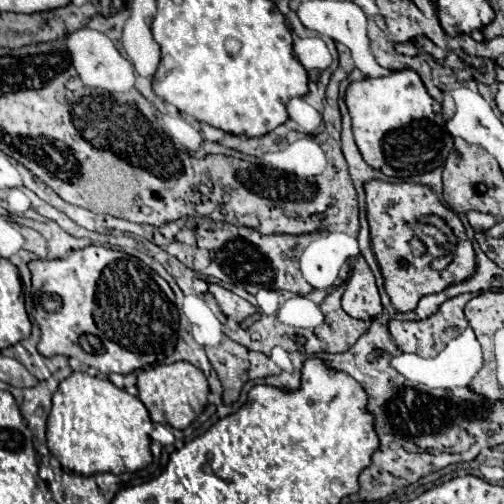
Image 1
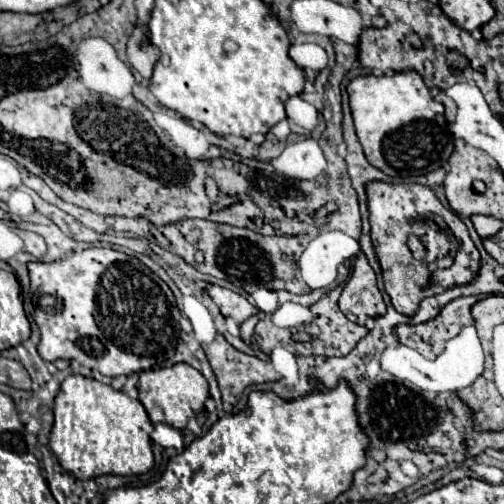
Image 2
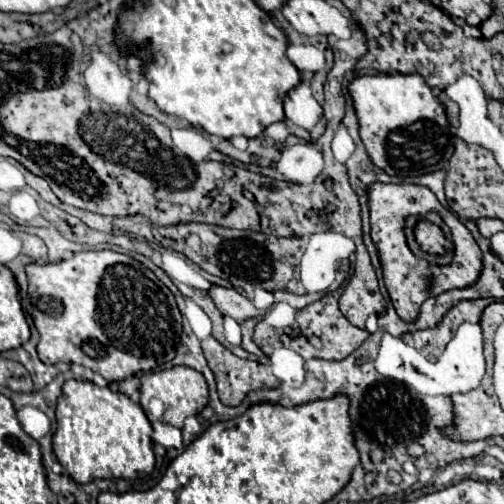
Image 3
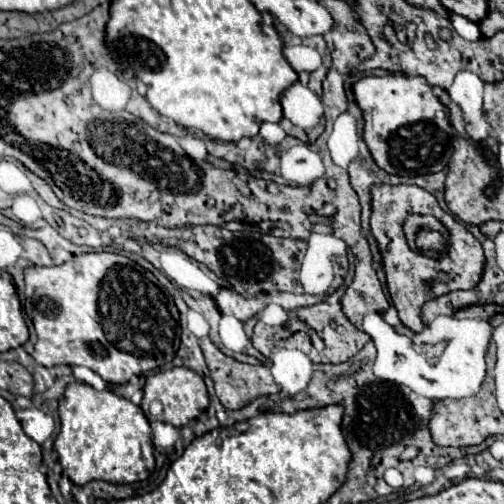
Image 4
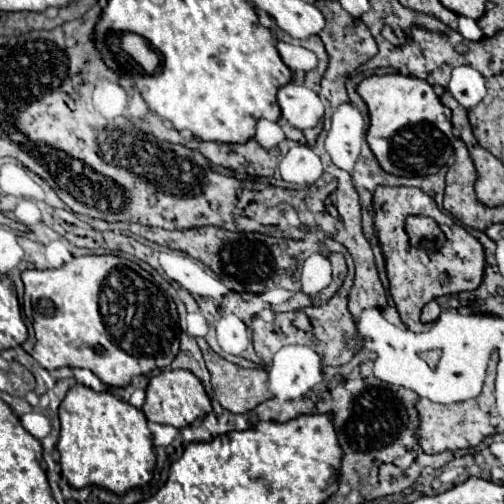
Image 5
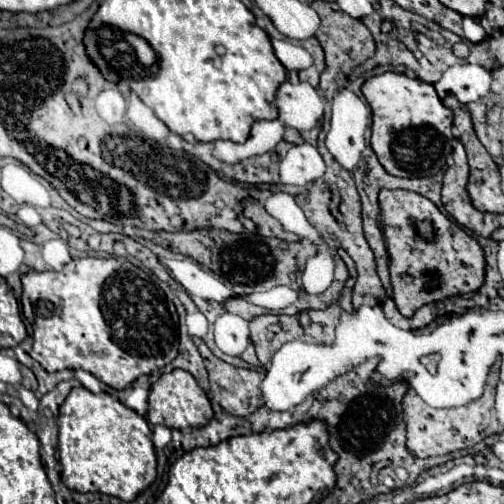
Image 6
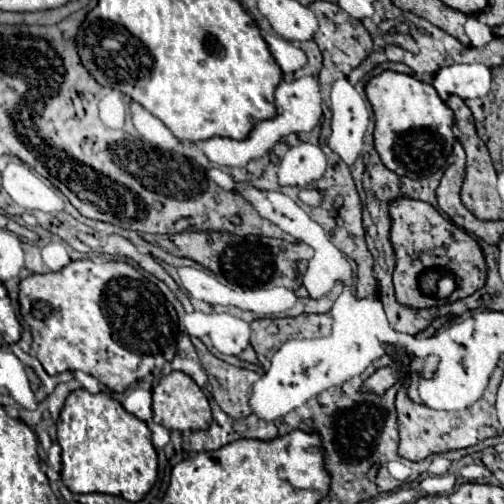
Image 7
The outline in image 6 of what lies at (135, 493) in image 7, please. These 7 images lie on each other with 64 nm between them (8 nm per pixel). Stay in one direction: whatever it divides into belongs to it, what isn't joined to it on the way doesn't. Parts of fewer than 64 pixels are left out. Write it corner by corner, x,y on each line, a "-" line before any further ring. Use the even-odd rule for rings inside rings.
78,386
74,388
64,404
60,406
58,416
58,454
62,464
62,482
76,492
102,492
116,496
120,500
132,502
142,490
146,490
156,478
156,452
152,444
152,430
144,416
128,410
120,400
112,398
106,392
92,394
90,390

